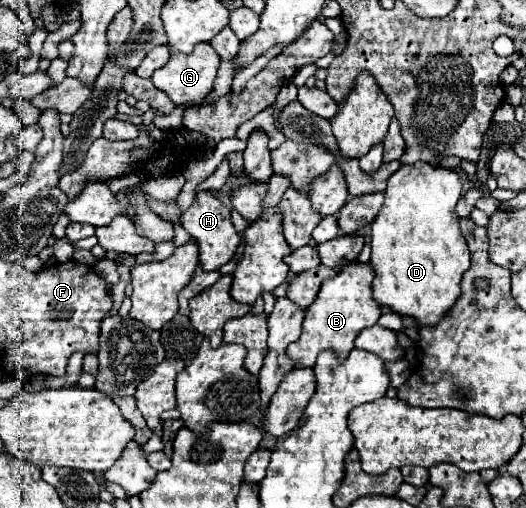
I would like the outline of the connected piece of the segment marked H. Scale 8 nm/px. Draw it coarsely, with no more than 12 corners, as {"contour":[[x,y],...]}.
{"contour":[[197,192],[179,218],[199,266],[219,270],[241,236],[213,192]]}

